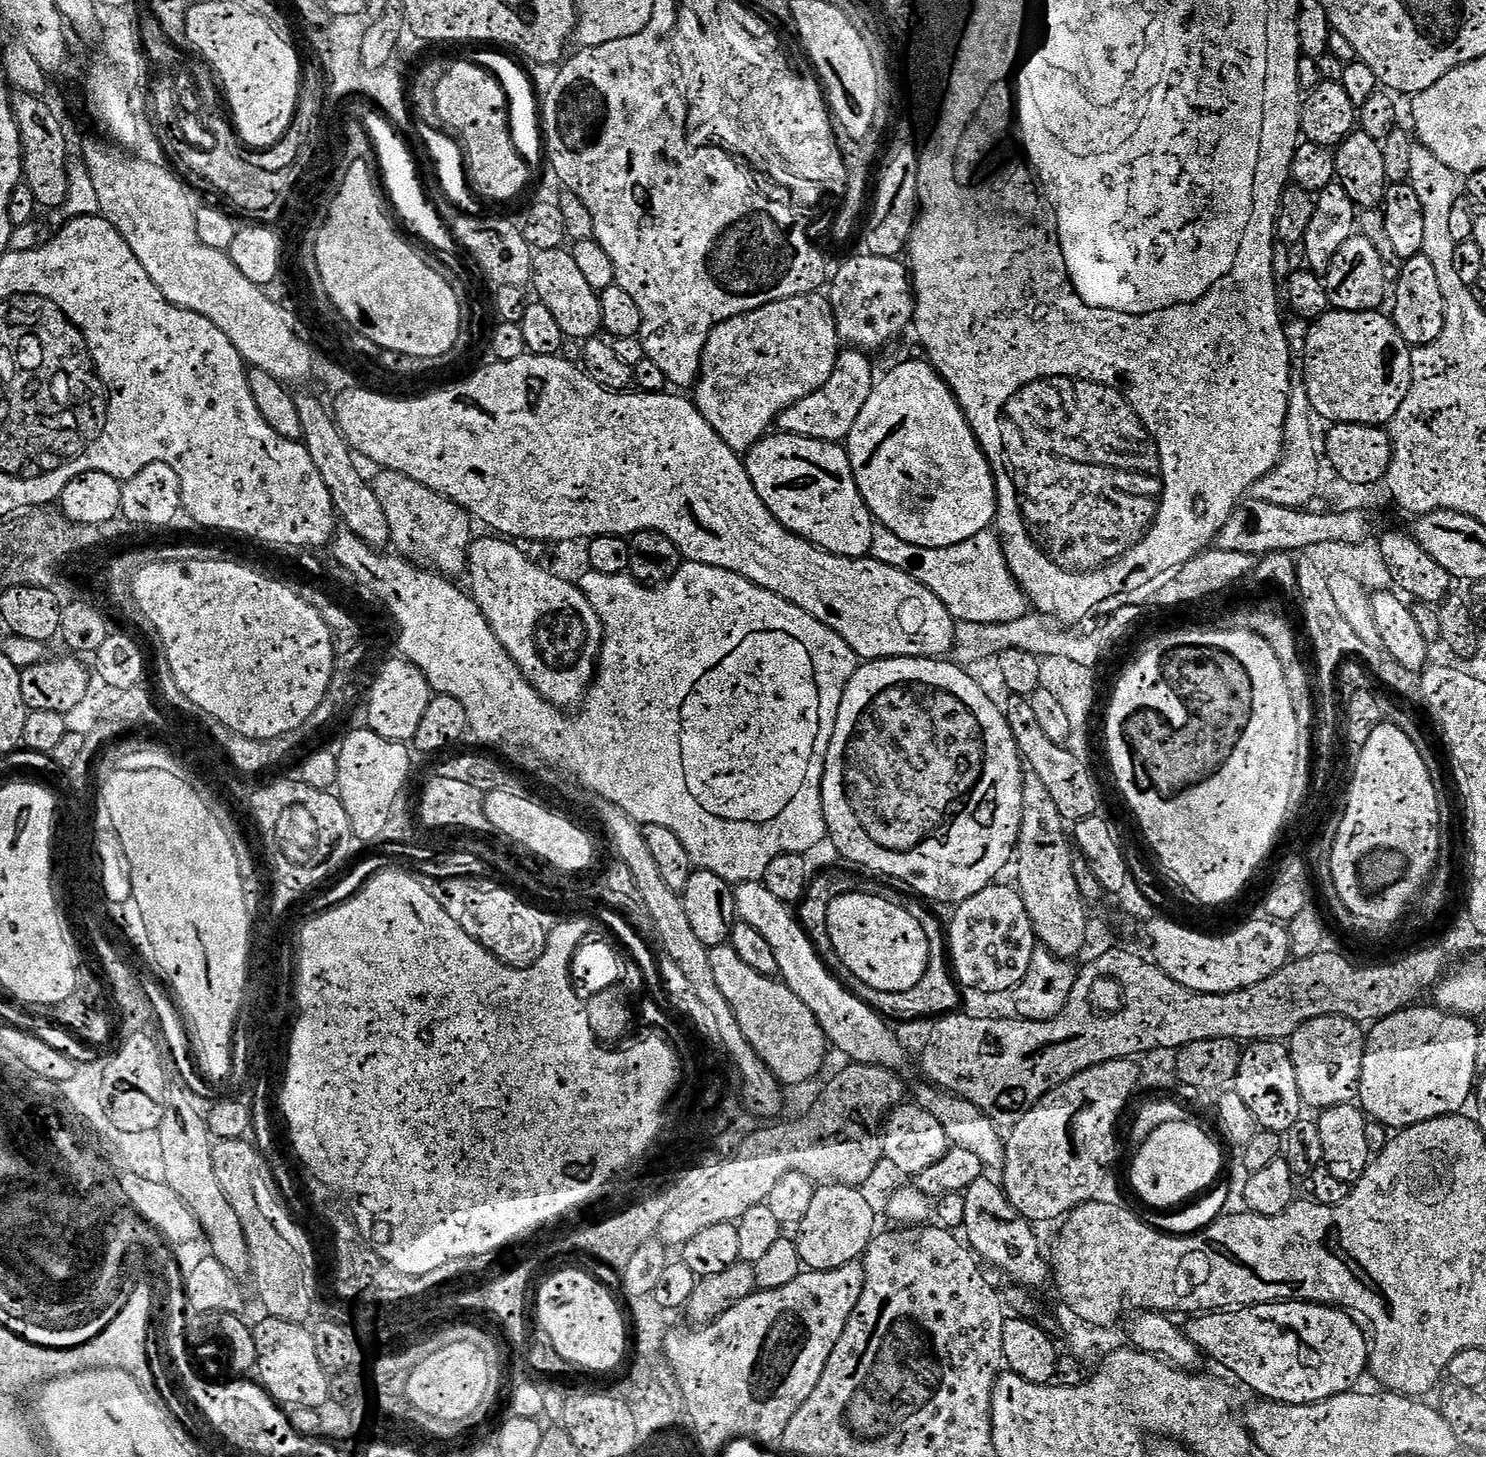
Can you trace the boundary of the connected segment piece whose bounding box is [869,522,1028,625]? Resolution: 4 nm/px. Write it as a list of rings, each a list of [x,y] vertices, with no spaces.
[[[879,522],[872,528],[874,533],[869,552],[871,559],[894,566],[922,582],[947,606],[954,620],[1000,625],[1027,615],[1027,598],[1009,572],[995,531],[988,529],[957,546],[932,548],[905,542]]]

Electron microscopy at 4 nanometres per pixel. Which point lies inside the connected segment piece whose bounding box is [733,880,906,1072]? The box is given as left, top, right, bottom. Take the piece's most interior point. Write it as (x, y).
(861, 1034)

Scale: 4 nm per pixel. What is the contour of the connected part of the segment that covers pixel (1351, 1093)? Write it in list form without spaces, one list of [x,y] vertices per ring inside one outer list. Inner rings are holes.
[[[1323,1016],[1306,1022],[1296,1029],[1290,1038],[1290,1051],[1294,1062],[1294,1075],[1298,1078],[1298,1090],[1301,1101],[1315,1110],[1333,1108],[1339,1104],[1353,1103],[1360,1094],[1360,1079],[1362,1078],[1362,1058],[1364,1057],[1364,1042],[1366,1032],[1357,1021],[1348,1020],[1345,1016]]]

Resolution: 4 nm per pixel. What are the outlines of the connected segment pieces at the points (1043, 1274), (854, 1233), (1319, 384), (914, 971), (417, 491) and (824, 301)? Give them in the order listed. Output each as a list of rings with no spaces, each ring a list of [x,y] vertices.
[[[988,1178],[971,1182],[963,1191],[966,1202],[966,1218],[964,1219],[963,1235],[973,1253],[985,1265],[993,1264],[1000,1272],[1005,1272],[1012,1284],[1024,1290],[1040,1288],[1050,1280],[1050,1264],[1040,1253],[1040,1240],[1031,1223],[1020,1215],[1018,1210],[1008,1201],[1008,1195],[999,1183]]]
[[[821,1184],[815,1189],[810,1203],[810,1210],[798,1225],[800,1233],[794,1236],[800,1255],[800,1263],[805,1269],[814,1272],[829,1272],[860,1260],[872,1241],[876,1228],[876,1212],[872,1204],[863,1196],[859,1187],[851,1188],[845,1184]]]
[[[1329,310],[1309,327],[1305,342],[1304,384],[1312,411],[1320,420],[1332,424],[1391,425],[1412,385],[1412,348],[1383,311]]]
[[[861,890],[834,898],[830,902],[828,933],[837,961],[848,967],[853,981],[868,988],[883,992],[910,990],[922,982],[922,974],[928,969],[927,927],[914,913],[884,896],[871,896]]]
[[[380,470],[377,473],[376,480],[371,481],[371,486],[378,494],[378,502],[382,502],[386,522],[390,522],[390,534],[394,538],[394,544],[405,548],[400,550],[406,553],[407,559],[413,562],[430,559],[435,544],[440,548],[449,548],[450,551],[457,552],[460,558],[467,557],[468,547],[474,539],[474,520],[464,507],[422,486],[422,482],[414,482],[414,478],[404,476],[400,472]]]
[[[827,295],[795,296],[770,302],[758,310],[722,322],[708,335],[700,359],[699,379],[694,385],[694,403],[702,418],[714,426],[718,438],[722,438],[726,446],[733,448],[737,454],[747,453],[777,423],[780,412],[814,394],[831,378],[836,357],[841,351],[842,341],[836,332],[836,316]]]

